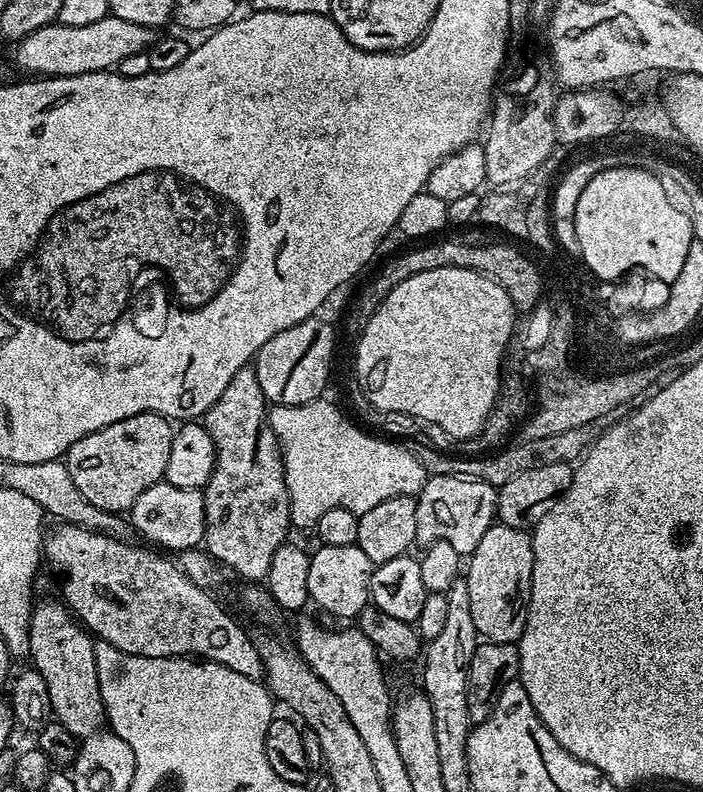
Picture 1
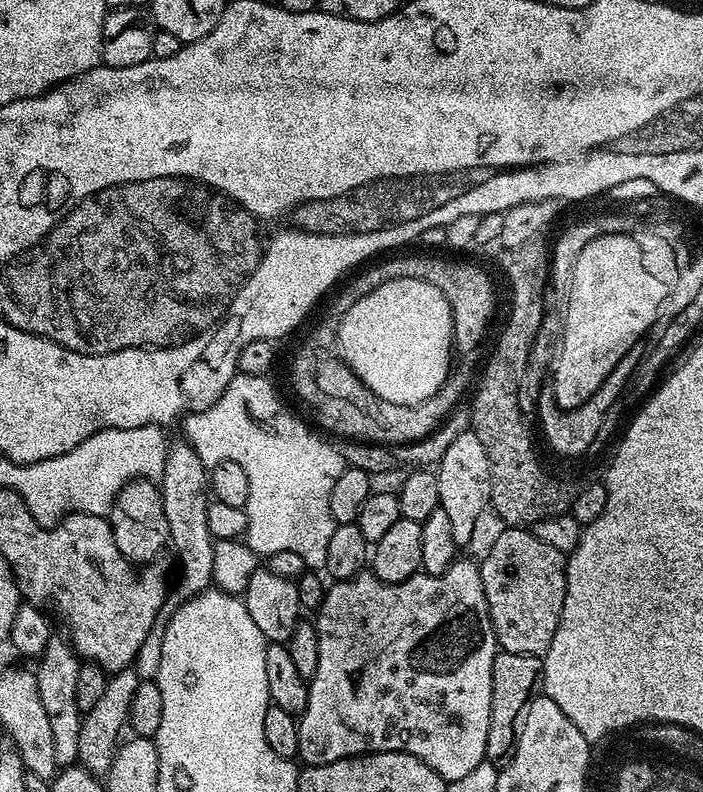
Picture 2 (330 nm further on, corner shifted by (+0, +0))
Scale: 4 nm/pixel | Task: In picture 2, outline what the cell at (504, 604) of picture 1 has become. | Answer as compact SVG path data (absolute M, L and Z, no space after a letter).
M508 526L503 530L505 532L498 533L496 541L489 546L484 560L479 561L480 577L486 590L486 602L490 606L496 643L510 654L543 657L554 638L554 630L558 630L558 618L562 614L562 602L566 598L566 556L548 542L542 542L527 527Z

